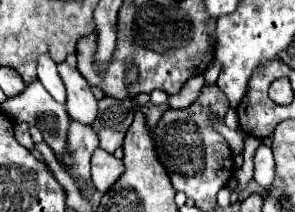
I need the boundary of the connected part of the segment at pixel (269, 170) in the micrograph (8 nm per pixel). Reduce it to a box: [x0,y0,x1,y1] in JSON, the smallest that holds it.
[255,145,275,191]

